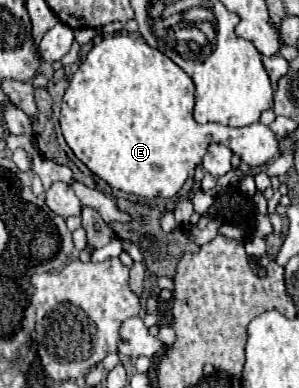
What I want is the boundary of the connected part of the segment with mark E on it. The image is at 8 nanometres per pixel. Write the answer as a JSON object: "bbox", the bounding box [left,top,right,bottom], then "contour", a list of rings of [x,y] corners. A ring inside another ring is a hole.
{"bbox":[60,32,278,198],"contour":[[[117,32],[114,34],[104,34],[104,40],[98,42],[86,56],[86,60],[80,64],[80,68],[76,70],[76,74],[70,78],[70,84],[66,88],[66,94],[62,98],[60,126],[68,146],[72,148],[72,152],[76,154],[78,160],[82,160],[96,176],[100,176],[102,180],[106,180],[112,188],[116,190],[122,190],[122,192],[130,192],[130,194],[138,194],[138,196],[144,196],[144,198],[156,198],[156,196],[162,196],[162,198],[170,198],[174,196],[182,184],[186,182],[186,178],[194,172],[194,168],[202,162],[202,156],[206,154],[208,146],[210,144],[226,144],[234,154],[240,156],[240,160],[252,168],[258,168],[258,166],[264,166],[266,162],[270,162],[276,152],[278,152],[278,138],[272,134],[272,130],[260,122],[256,124],[250,124],[250,126],[242,126],[242,128],[233,128],[230,126],[223,126],[218,123],[198,124],[194,120],[193,110],[195,104],[195,86],[192,82],[192,78],[186,74],[186,72],[180,72],[180,68],[176,68],[176,64],[172,64],[172,60],[168,60],[168,56],[164,56],[162,52],[158,52],[156,48],[150,48],[139,33]]]}

